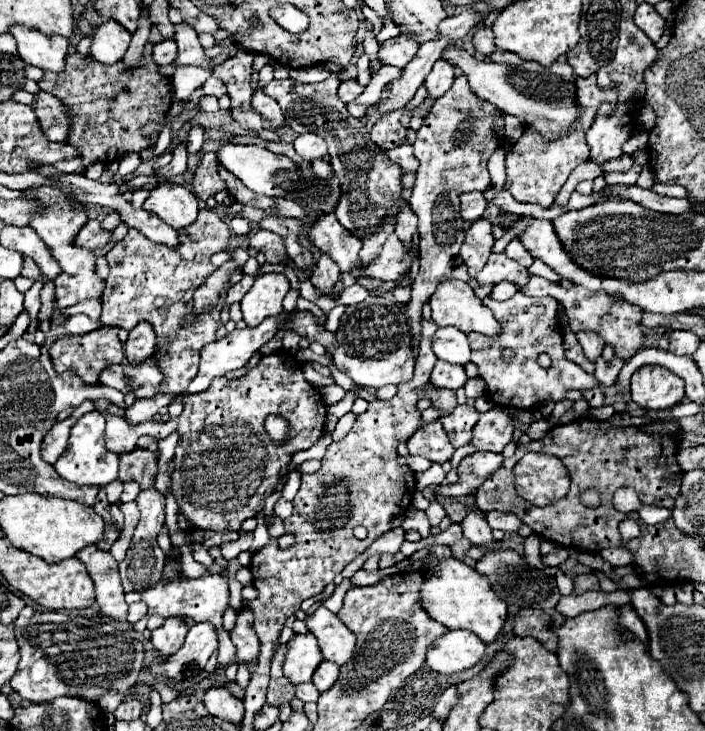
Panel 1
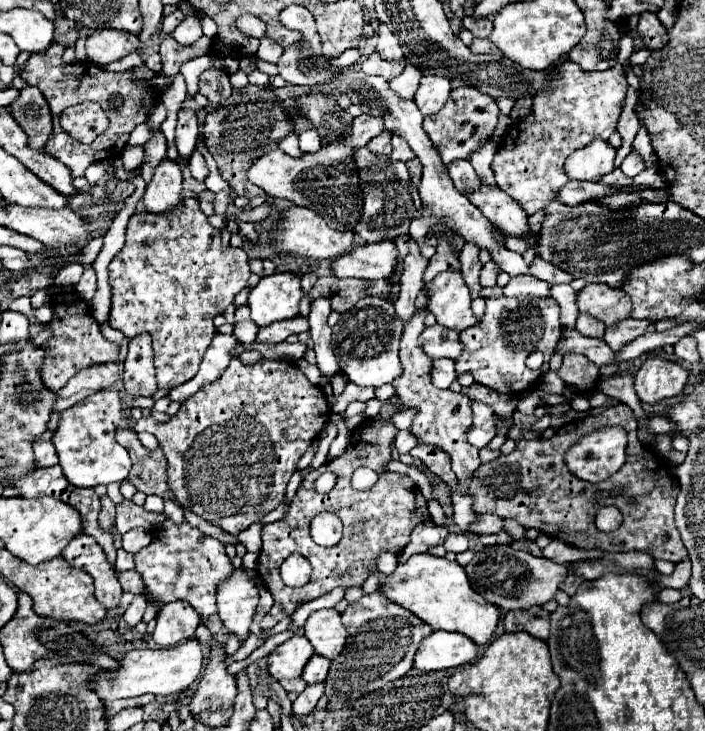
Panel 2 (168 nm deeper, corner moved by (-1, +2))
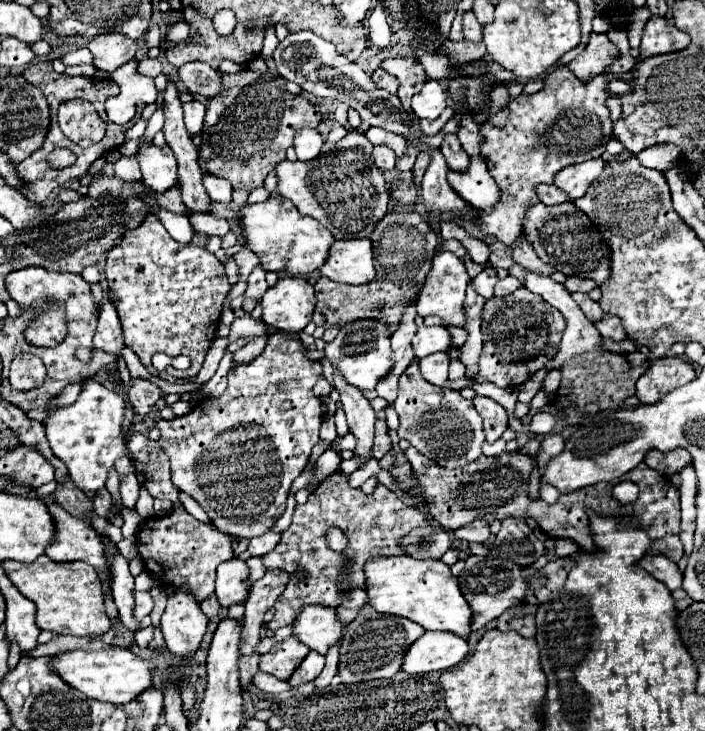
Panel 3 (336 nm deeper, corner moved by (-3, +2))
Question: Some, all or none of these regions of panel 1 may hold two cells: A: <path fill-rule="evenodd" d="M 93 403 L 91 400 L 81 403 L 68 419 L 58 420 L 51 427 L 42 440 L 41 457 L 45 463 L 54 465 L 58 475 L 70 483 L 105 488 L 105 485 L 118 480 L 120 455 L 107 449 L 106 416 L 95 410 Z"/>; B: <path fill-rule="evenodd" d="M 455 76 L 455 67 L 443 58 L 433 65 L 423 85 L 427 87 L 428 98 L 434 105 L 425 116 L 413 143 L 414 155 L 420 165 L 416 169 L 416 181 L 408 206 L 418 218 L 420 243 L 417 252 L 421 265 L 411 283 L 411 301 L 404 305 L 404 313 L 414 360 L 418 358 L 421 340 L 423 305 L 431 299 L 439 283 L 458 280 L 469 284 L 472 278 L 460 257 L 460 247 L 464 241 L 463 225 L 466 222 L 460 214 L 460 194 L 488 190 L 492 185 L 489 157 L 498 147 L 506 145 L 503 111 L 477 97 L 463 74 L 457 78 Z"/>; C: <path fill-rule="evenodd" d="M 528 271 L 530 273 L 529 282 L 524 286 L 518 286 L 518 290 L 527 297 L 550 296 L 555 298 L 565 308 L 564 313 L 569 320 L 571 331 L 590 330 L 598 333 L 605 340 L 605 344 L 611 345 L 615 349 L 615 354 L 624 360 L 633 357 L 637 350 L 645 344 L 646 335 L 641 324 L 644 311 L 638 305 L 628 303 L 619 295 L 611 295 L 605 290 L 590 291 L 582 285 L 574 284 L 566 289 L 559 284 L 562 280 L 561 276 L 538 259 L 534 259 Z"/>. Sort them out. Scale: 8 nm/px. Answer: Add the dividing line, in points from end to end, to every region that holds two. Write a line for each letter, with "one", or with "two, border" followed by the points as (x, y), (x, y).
A: two, border (94, 410), (85, 412), (70, 427), (66, 446), (54, 464)
B: two, border (456, 78), (450, 84), (450, 87), (433, 101)
C: two, border (530, 275), (536, 274), (558, 284)

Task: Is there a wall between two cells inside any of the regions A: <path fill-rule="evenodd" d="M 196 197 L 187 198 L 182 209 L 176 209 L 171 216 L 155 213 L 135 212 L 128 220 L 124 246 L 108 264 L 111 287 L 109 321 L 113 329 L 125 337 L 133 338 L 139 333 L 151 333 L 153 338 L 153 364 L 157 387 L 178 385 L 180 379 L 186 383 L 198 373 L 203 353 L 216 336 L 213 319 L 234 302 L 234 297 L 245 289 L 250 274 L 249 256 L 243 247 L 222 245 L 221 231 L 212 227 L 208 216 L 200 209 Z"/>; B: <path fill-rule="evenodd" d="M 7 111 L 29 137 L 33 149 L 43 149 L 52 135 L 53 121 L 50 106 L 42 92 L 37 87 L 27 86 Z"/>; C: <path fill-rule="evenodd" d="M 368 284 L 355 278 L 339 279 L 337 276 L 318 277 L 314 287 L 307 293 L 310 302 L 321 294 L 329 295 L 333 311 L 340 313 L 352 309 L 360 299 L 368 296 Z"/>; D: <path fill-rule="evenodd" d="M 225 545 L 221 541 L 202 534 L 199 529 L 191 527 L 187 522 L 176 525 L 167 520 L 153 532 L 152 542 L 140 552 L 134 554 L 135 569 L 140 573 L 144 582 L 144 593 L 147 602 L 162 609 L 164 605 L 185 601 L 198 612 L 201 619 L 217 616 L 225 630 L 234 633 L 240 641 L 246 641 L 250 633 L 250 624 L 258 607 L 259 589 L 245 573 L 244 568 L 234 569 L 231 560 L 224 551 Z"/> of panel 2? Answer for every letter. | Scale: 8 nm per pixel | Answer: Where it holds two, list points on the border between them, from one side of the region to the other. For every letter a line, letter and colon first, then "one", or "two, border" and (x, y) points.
A: one
B: one
C: one
D: two, border (234, 569), (228, 578), (217, 588), (217, 615)

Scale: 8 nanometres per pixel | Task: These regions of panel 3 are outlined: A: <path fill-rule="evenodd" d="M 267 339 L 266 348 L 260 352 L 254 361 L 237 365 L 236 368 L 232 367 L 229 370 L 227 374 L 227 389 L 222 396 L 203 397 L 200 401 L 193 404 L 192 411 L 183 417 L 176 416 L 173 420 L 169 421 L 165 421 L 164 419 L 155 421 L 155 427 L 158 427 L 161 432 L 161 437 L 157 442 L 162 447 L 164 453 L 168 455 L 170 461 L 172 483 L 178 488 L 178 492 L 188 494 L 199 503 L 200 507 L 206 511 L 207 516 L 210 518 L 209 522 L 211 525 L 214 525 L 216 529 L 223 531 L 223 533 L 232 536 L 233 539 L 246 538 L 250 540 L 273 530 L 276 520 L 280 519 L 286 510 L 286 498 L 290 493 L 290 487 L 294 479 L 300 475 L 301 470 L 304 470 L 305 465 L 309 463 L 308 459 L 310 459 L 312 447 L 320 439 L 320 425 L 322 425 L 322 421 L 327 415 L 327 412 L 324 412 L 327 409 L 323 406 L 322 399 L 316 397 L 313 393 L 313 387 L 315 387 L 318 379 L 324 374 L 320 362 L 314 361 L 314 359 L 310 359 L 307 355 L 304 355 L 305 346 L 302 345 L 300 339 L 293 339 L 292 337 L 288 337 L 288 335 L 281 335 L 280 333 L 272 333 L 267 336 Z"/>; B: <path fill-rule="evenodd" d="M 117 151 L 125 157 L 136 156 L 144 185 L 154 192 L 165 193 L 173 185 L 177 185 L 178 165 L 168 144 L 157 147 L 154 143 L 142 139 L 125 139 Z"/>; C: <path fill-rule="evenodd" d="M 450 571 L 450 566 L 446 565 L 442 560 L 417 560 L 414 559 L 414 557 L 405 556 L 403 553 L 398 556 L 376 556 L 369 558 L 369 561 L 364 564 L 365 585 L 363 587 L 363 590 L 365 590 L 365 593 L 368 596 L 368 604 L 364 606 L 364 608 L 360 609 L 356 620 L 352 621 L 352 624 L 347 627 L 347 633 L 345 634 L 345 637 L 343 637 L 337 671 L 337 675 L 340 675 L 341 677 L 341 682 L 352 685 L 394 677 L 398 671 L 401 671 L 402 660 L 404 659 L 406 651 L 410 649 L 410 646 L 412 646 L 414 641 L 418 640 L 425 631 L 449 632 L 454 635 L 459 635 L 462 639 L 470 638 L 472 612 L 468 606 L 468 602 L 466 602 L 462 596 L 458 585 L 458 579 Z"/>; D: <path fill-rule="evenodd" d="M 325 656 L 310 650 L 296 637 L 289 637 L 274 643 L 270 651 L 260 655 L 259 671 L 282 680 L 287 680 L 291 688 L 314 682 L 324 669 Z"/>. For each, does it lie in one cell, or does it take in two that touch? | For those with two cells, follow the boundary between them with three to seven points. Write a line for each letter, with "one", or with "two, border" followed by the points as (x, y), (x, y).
A: one
B: one
C: two, border (368, 604), (378, 612), (403, 616), (413, 620), (425, 630)
D: two, border (310, 650), (298, 665), (287, 679)

